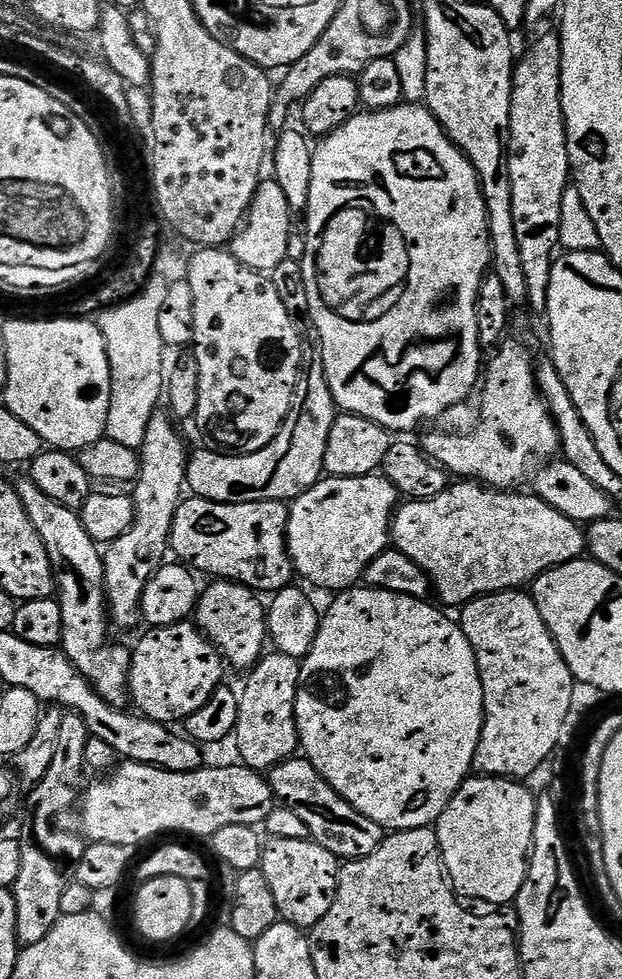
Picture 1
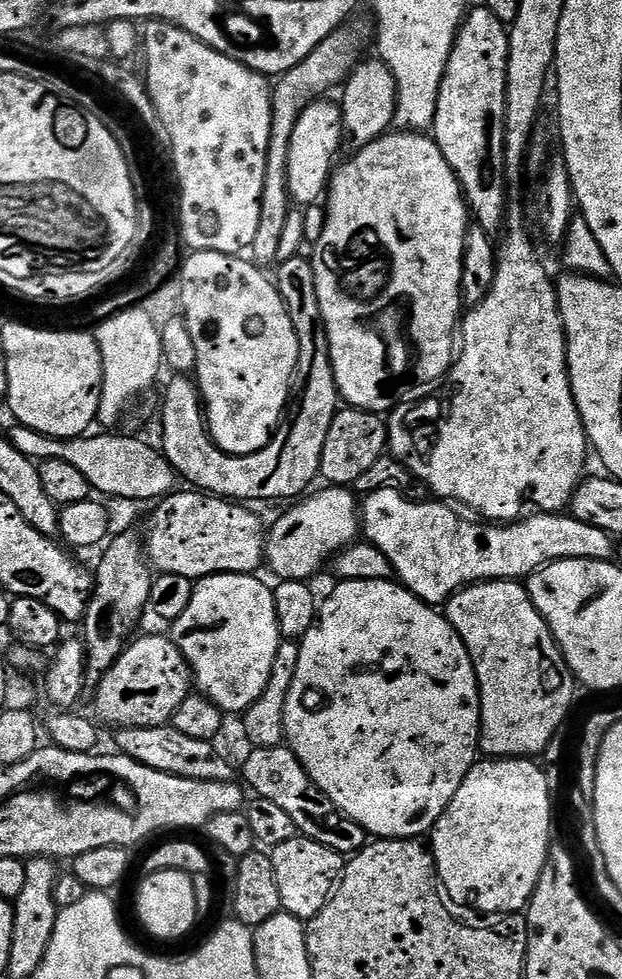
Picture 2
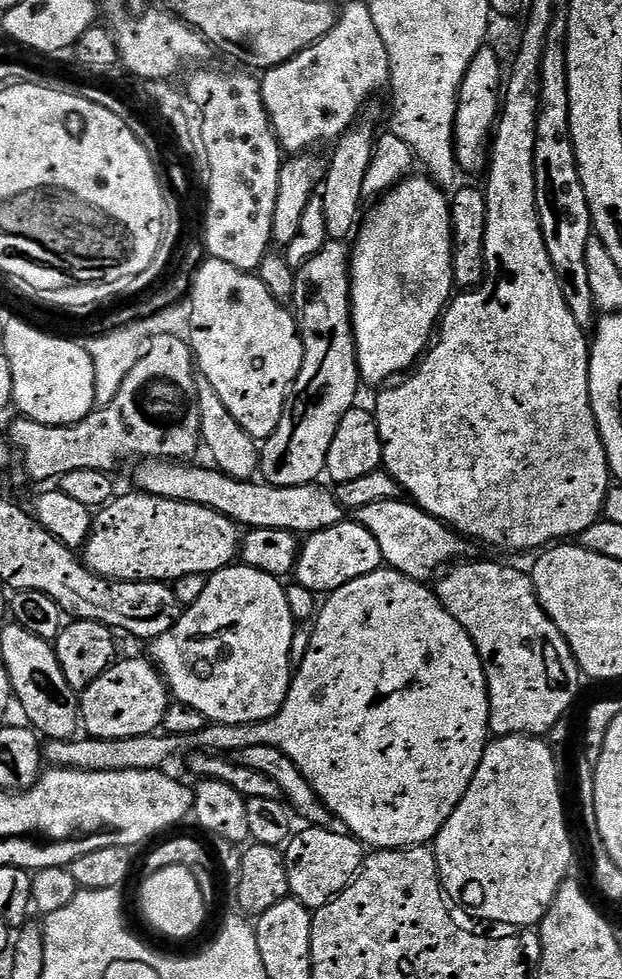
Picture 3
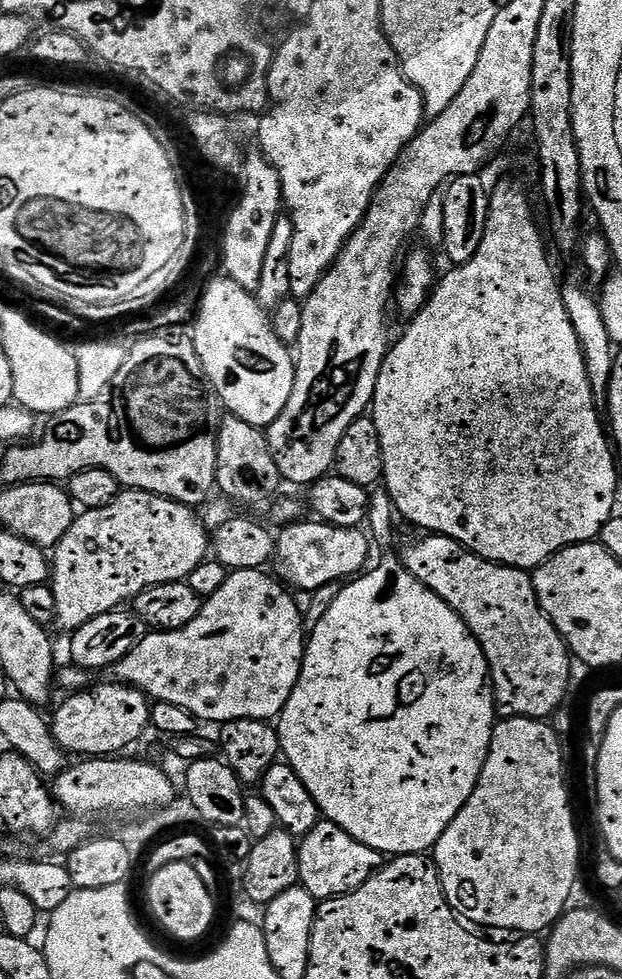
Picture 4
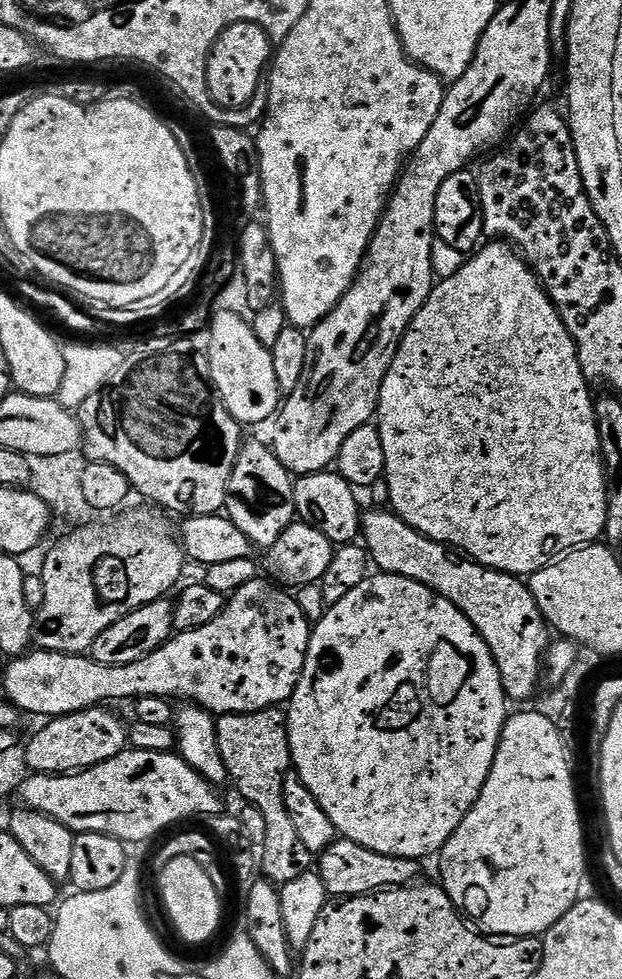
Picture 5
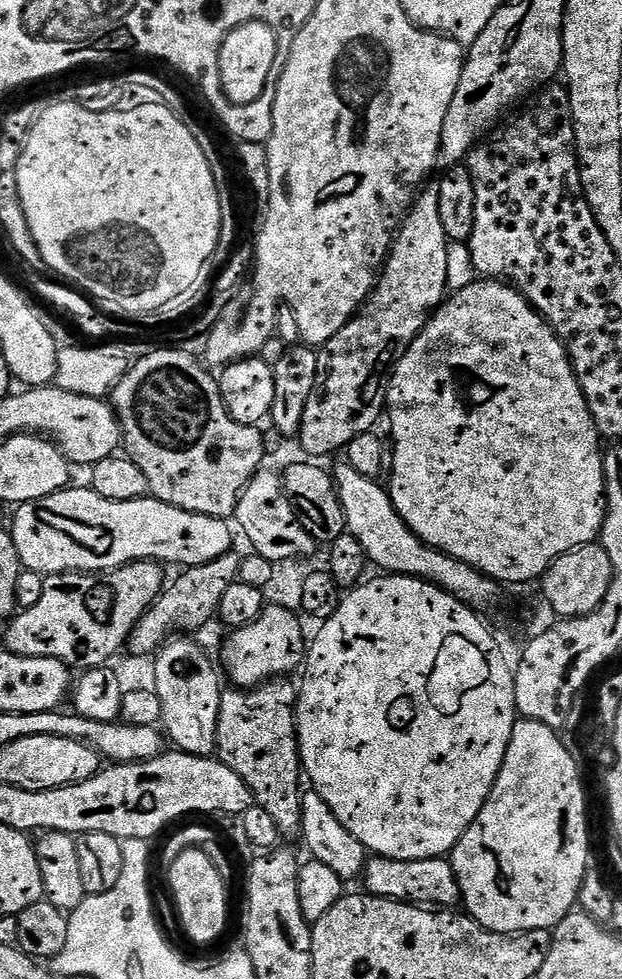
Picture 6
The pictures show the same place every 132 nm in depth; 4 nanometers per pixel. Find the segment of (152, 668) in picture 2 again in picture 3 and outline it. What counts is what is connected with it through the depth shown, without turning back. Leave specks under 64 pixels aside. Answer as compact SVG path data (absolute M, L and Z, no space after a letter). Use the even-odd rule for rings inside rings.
M117 659L80 696L83 731L94 738L134 738L153 735L163 725L170 703L168 685L151 659Z

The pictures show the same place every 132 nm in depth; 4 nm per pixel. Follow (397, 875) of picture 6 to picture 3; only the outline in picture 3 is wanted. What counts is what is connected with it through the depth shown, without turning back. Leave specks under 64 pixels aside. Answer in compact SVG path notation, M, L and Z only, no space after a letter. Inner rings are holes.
M304 826L283 849L289 897L302 902L302 906L310 910L326 906L338 894L342 894L352 885L360 867L364 865L365 845L347 831L336 831L332 828Z

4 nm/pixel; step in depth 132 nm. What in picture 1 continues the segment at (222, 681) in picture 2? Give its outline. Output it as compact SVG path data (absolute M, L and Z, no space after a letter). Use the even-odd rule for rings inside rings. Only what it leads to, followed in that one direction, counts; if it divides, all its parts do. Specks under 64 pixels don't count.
M217 579L208 589L199 593L194 623L219 650L229 665L243 670L251 670L261 658L269 643L268 613L265 605L260 605L261 597L245 584Z

